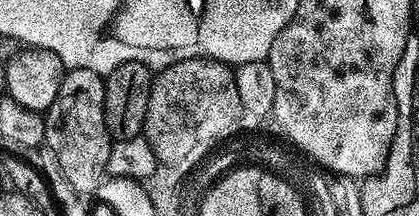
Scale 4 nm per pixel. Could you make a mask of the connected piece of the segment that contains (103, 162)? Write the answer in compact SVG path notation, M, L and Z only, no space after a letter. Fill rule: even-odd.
M87 68L69 70L45 116L45 146L55 152L67 184L82 196L96 195L107 178L107 156L114 139L105 123L105 78Z

